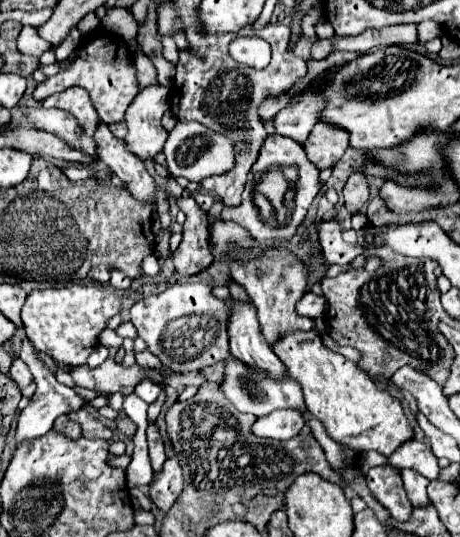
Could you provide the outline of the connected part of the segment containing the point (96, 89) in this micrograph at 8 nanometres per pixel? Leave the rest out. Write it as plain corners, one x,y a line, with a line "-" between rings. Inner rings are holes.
99,36
95,40
87,40
79,50
73,62
61,62
65,66
57,76
49,76
43,84
37,84
33,98
37,102
43,102
49,94
57,94
71,86
81,86
89,92
93,106
101,114
105,124
123,122
125,110
129,108
129,102
137,96
139,86
135,80
135,66
129,60
129,52
125,48
125,42
115,36

